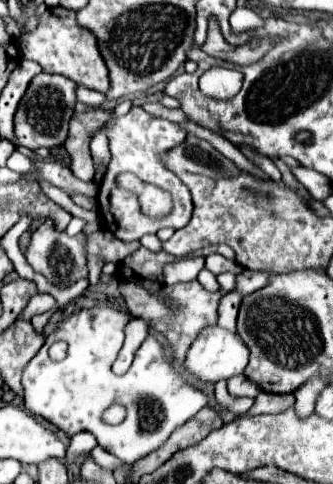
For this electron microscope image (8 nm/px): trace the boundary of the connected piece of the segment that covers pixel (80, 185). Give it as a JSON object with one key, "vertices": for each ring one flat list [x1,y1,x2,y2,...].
{"vertices":[[35,161,35,169,39,173,41,179,65,189,65,191,77,191,77,193,83,193,83,195,89,195,89,197,97,197,98,186,94,182,83,182,73,177,73,173,57,163,37,163]]}

